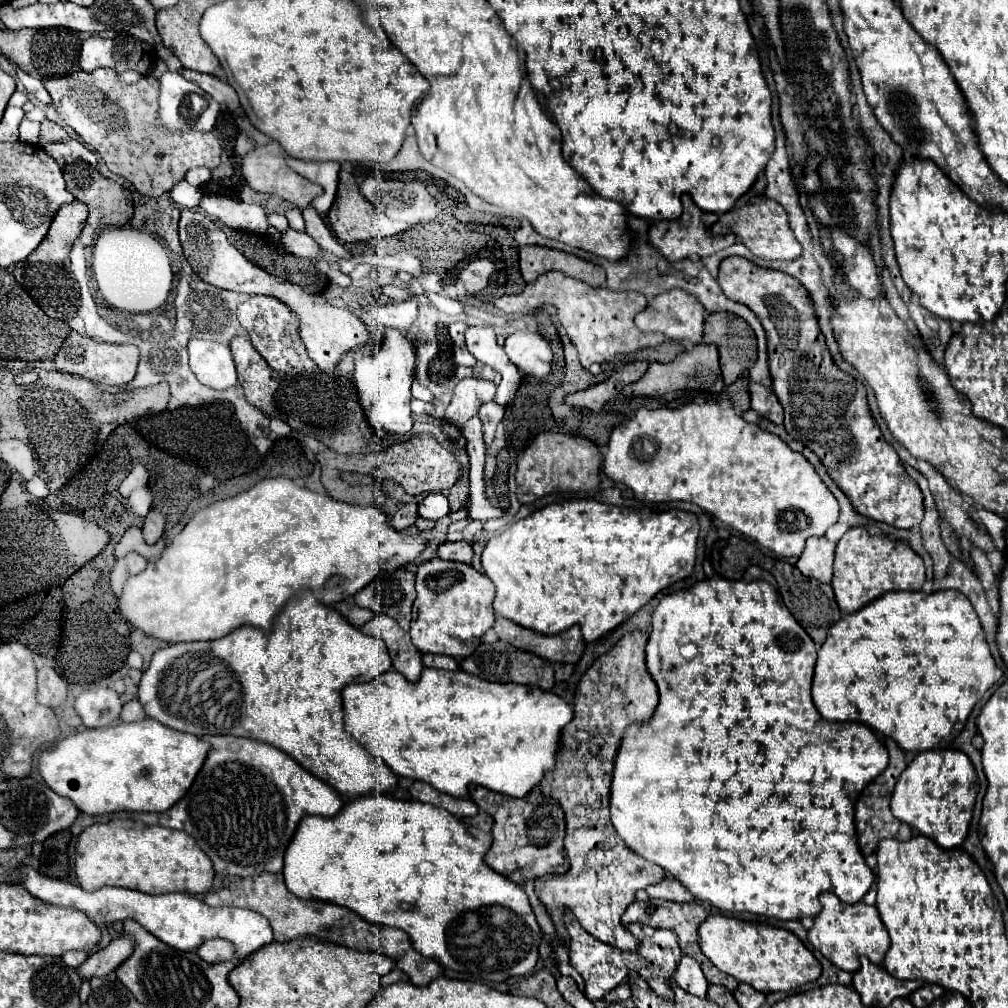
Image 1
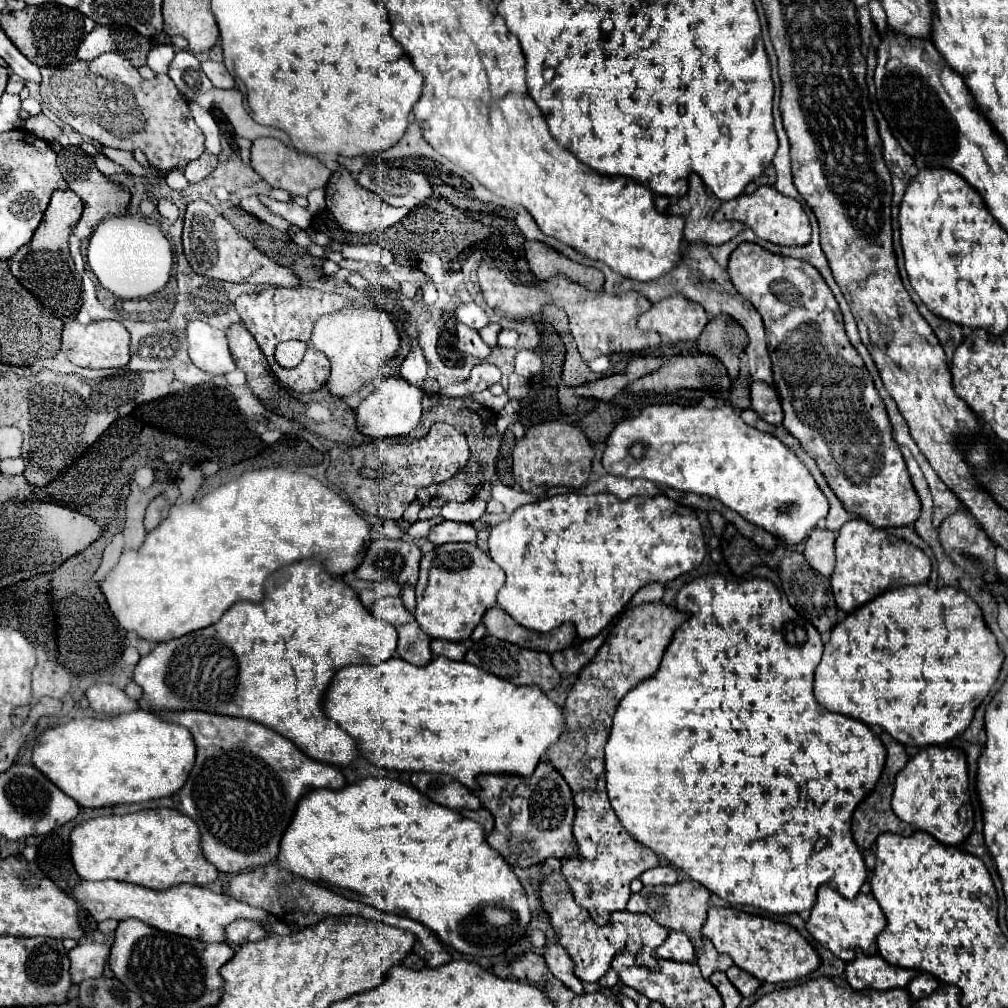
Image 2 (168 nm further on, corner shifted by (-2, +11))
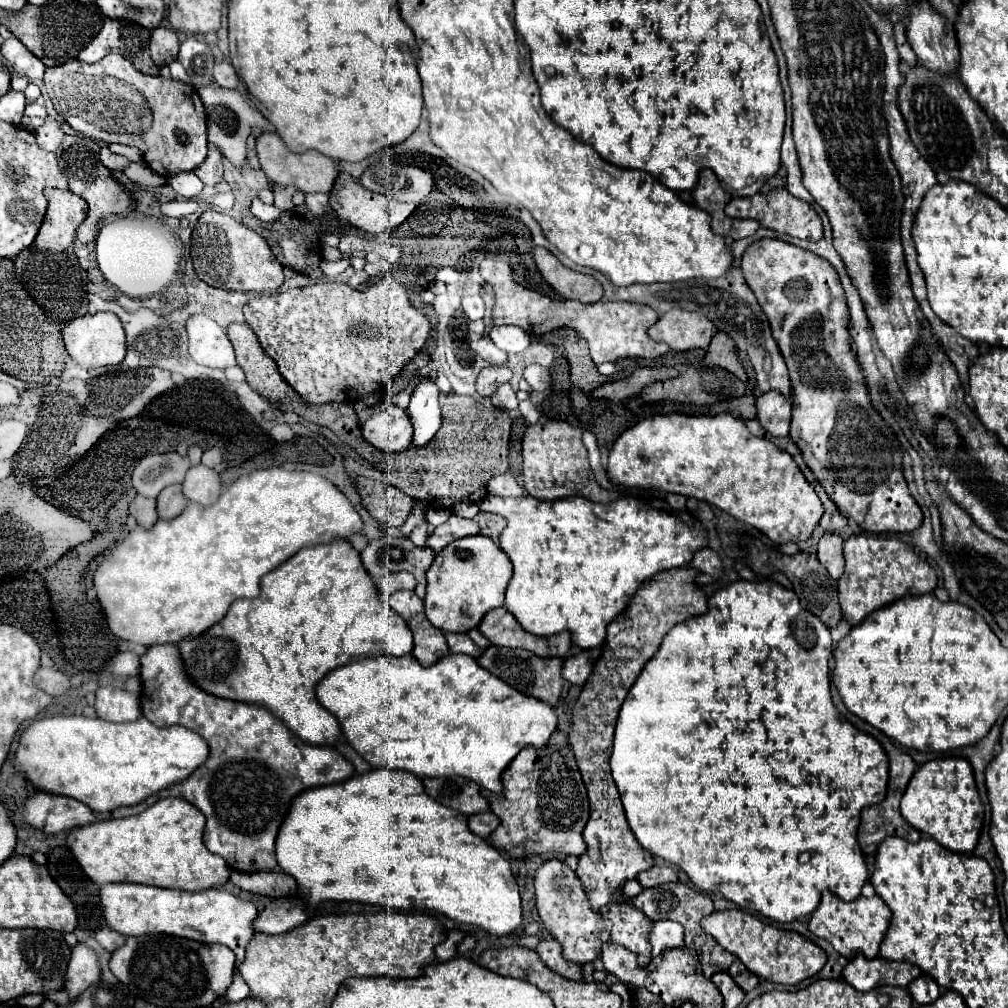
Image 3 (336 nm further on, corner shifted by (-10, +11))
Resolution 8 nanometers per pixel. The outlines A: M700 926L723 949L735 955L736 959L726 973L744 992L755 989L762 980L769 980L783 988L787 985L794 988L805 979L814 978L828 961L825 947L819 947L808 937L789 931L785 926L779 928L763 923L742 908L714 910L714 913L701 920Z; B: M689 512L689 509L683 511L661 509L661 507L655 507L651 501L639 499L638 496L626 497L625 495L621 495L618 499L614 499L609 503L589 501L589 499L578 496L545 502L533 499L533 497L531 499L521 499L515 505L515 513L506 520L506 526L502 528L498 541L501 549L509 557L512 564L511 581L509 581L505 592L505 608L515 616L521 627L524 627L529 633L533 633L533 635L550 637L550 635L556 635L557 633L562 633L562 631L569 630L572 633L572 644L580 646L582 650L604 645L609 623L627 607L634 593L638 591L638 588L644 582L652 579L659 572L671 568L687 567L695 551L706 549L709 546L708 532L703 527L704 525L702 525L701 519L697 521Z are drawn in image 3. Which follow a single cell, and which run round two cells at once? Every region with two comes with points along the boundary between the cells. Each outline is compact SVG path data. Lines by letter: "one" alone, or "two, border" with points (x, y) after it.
A: two, border (736, 959), (749, 971), (761, 980)
B: one

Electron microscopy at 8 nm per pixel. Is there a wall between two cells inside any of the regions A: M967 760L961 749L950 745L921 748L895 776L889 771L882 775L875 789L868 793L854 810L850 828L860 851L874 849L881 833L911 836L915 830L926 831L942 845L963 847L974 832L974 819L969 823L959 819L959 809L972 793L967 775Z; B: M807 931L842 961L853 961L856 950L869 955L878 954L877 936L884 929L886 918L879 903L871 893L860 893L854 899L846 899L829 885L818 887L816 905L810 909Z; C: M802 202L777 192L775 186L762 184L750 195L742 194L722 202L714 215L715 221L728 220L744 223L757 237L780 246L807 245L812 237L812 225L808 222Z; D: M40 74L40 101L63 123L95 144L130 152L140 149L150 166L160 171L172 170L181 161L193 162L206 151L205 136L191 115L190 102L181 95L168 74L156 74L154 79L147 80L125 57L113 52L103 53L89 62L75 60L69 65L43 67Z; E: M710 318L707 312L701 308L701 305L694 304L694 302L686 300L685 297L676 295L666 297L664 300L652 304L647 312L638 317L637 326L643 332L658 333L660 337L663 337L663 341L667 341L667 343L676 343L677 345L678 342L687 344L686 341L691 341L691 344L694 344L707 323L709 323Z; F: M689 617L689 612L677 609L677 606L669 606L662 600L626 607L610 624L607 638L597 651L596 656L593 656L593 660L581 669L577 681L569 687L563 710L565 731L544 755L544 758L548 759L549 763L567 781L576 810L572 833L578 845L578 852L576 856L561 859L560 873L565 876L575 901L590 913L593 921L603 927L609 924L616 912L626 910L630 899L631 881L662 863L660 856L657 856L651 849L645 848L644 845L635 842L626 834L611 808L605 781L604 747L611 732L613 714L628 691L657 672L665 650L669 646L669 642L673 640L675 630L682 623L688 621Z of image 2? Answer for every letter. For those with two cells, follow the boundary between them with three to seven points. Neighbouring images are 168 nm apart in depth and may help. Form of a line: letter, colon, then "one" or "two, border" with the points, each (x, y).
A: two, border (896, 776), (890, 799), (892, 810), (900, 820), (916, 829)
B: one
C: one
D: one
E: one
F: one

